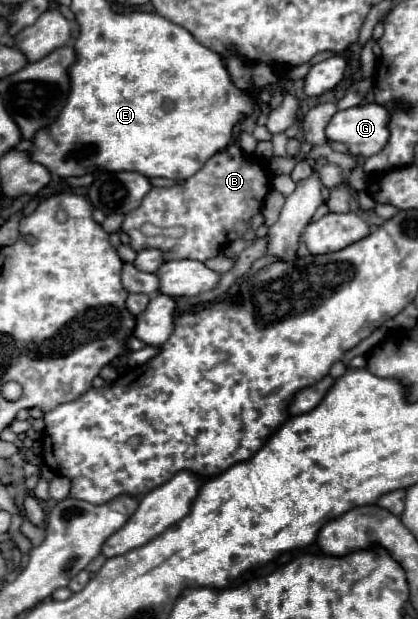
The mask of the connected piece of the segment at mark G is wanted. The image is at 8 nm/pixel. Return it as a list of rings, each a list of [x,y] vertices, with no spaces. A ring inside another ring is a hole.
[[[379,104],[339,110],[327,124],[327,140],[343,142],[351,156],[373,156],[389,138],[389,110]]]

